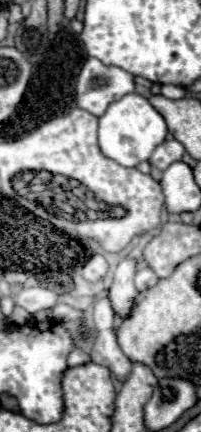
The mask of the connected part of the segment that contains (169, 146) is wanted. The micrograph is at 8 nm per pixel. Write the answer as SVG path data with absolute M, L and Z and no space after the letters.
M169 139L153 151L149 163L157 169L167 169L171 163L179 161L183 157L183 153L185 153L185 147L177 139Z

